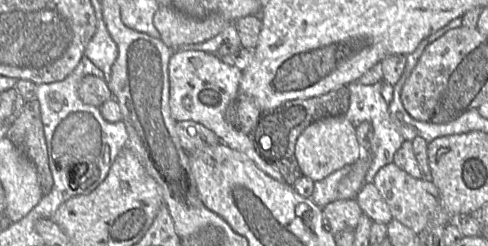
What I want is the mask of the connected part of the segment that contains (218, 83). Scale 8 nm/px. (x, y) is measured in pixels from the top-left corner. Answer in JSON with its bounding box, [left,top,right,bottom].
[168,50,285,182]

